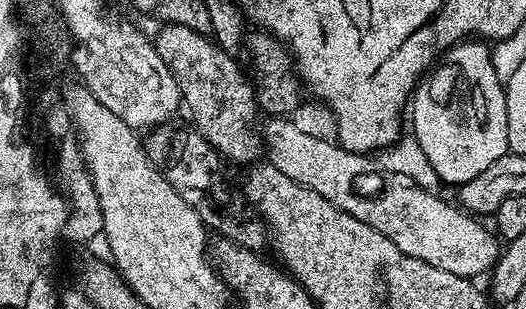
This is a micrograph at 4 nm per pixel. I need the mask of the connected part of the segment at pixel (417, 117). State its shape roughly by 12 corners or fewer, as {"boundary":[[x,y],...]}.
{"boundary":[[487,41],[444,51],[411,137],[456,188],[509,153]]}

